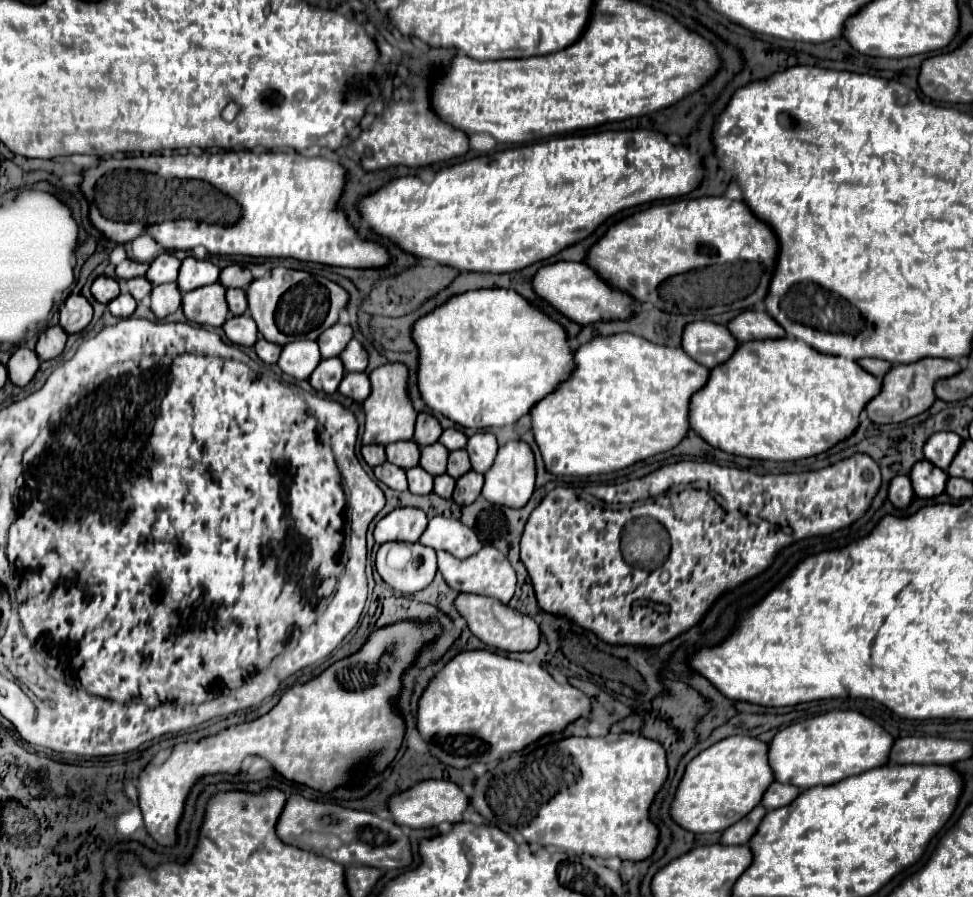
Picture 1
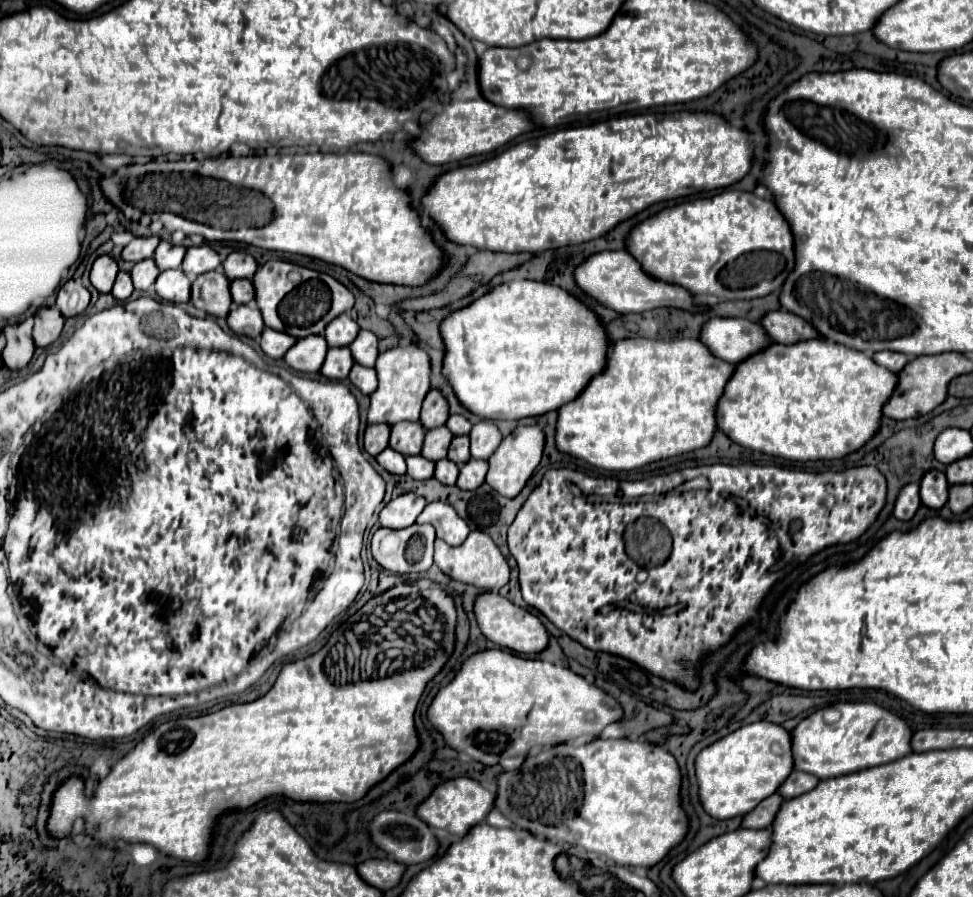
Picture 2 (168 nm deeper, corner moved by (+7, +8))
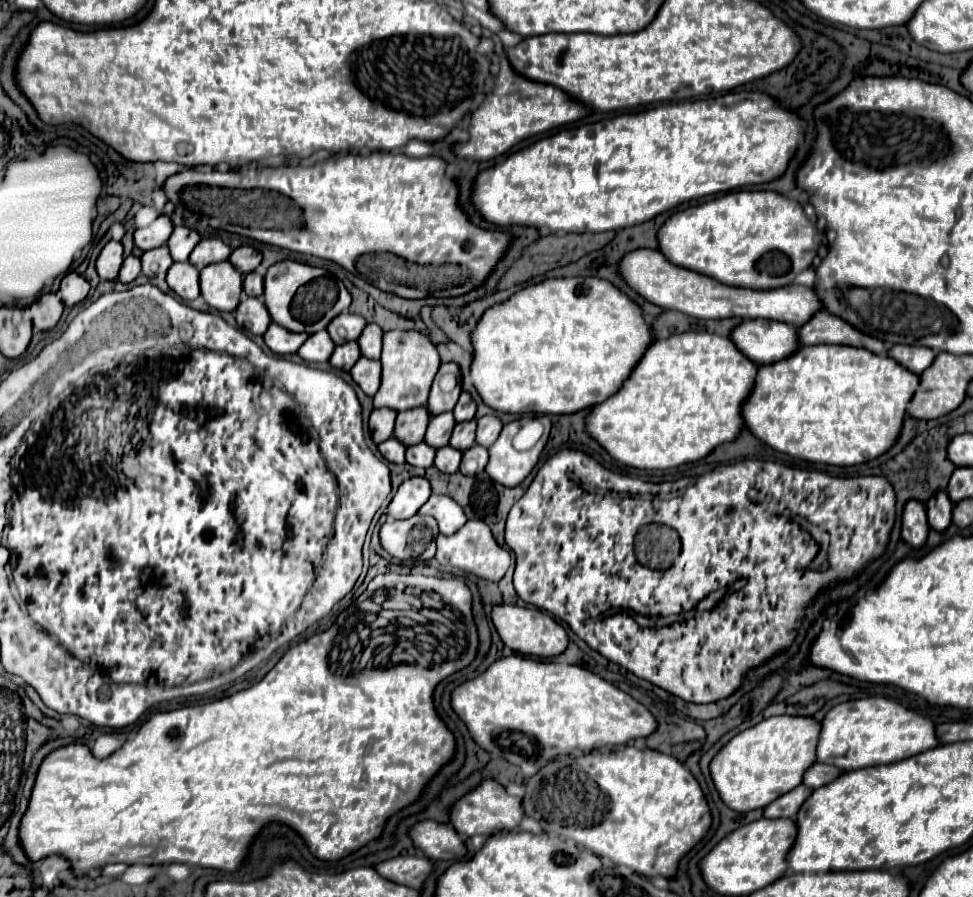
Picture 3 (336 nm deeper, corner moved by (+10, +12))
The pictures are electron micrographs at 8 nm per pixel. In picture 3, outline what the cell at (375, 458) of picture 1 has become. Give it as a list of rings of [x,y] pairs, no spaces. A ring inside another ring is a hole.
[[[375,408],[371,412],[369,428],[371,428],[371,434],[373,434],[375,444],[381,444],[383,440],[387,440],[393,434],[395,416],[397,416],[397,412],[391,410],[391,408]]]

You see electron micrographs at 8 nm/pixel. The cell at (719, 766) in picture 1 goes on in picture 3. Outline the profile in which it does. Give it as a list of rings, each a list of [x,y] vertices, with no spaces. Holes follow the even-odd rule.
[[[771,716],[761,724],[737,734],[711,762],[711,776],[723,802],[735,812],[749,812],[749,810],[765,808],[779,796],[797,788],[801,784],[805,770],[813,766],[817,760],[815,750],[817,750],[819,732],[821,732],[821,722],[811,716]]]

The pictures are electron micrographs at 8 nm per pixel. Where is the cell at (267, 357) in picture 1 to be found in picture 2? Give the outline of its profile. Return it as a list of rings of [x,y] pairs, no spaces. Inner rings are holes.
[[[264,328],[262,332],[262,340],[260,340],[260,348],[264,350],[266,356],[270,358],[282,358],[284,352],[296,342],[296,338],[284,334],[284,332],[276,332],[272,328]]]

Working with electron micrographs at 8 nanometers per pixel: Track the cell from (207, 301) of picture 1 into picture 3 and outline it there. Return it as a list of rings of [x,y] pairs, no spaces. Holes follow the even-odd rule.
[[[231,262],[209,264],[201,270],[201,296],[221,312],[233,312],[243,292],[243,274]]]

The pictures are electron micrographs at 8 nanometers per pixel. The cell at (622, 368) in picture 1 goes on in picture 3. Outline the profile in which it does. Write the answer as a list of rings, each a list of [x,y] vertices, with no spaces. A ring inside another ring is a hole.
[[[683,332],[683,334],[675,334],[675,336],[669,336],[665,340],[657,340],[653,342],[653,346],[645,352],[645,356],[641,358],[641,362],[633,368],[631,376],[625,380],[623,388],[611,396],[609,400],[605,400],[603,404],[595,406],[587,418],[587,432],[619,462],[627,464],[627,466],[633,466],[633,468],[641,468],[641,470],[669,470],[669,468],[677,468],[681,464],[687,464],[687,462],[697,462],[701,458],[705,458],[707,454],[711,454],[719,444],[725,444],[725,442],[733,442],[745,422],[743,422],[743,404],[745,404],[745,398],[751,394],[753,390],[753,382],[755,382],[755,376],[757,376],[757,366],[755,362],[751,362],[741,350],[737,350],[737,346],[733,344],[733,340],[725,338],[725,336],[717,336],[717,334],[709,334],[709,332]]]

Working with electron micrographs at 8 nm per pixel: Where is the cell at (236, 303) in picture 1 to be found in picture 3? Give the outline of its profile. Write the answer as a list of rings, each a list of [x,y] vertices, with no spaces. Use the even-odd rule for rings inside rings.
[[[257,272],[247,274],[243,288],[245,288],[245,294],[247,294],[247,296],[257,296],[257,298],[261,298],[261,296],[263,296],[263,276],[257,274]]]

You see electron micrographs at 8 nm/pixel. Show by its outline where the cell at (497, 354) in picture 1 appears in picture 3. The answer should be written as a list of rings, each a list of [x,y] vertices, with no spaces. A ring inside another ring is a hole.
[[[597,276],[549,278],[541,284],[523,288],[515,296],[511,296],[509,300],[489,308],[483,314],[483,318],[479,320],[471,338],[473,338],[473,346],[475,346],[475,356],[473,356],[473,364],[471,364],[471,378],[473,378],[477,392],[481,394],[483,402],[489,404],[491,408],[495,408],[499,412],[511,412],[511,414],[573,414],[573,412],[585,410],[589,406],[597,406],[597,402],[605,402],[605,398],[617,394],[617,390],[621,388],[621,382],[625,382],[623,378],[629,376],[629,370],[633,370],[633,366],[641,360],[641,354],[655,342],[653,326],[645,320],[641,306],[635,300],[631,300],[627,294],[623,294],[617,286],[613,286],[609,280],[603,280]]]

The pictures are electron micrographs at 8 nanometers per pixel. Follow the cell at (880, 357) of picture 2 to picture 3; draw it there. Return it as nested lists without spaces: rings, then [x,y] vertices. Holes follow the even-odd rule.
[[[893,346],[887,356],[895,358],[901,366],[909,368],[911,372],[921,374],[925,368],[929,368],[929,364],[933,364],[933,358],[937,356],[935,350],[929,348],[919,348],[919,346]]]

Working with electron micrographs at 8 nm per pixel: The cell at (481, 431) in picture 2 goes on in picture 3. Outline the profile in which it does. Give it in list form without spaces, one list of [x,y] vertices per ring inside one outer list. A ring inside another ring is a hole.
[[[493,414],[483,416],[477,422],[479,422],[479,426],[477,426],[477,444],[489,448],[497,440],[497,436],[499,436],[499,432],[503,428],[503,422]]]

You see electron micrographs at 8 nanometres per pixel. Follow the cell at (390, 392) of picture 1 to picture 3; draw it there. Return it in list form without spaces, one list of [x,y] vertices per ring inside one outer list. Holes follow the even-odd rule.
[[[419,330],[385,332],[381,364],[383,364],[383,380],[381,380],[379,392],[373,396],[375,408],[387,406],[387,408],[401,412],[401,410],[409,410],[409,408],[427,404],[431,382],[433,382],[433,378],[439,370],[439,364],[441,364],[439,352],[429,336],[425,336]]]

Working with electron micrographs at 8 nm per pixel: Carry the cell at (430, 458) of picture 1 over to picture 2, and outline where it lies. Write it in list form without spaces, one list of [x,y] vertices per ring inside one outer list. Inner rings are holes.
[[[446,426],[428,430],[426,438],[424,438],[424,446],[422,446],[422,456],[428,458],[428,460],[432,460],[432,462],[446,458],[450,440],[452,440],[452,434],[448,432]]]

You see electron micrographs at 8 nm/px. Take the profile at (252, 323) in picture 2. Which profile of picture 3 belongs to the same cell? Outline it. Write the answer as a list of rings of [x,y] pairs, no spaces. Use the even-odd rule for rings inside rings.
[[[245,296],[241,300],[241,304],[235,310],[235,318],[237,318],[239,328],[249,330],[253,334],[265,334],[265,330],[271,324],[271,318],[263,300],[253,298],[253,296]]]

